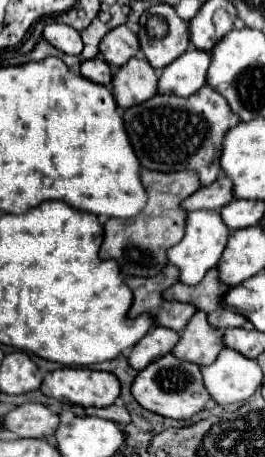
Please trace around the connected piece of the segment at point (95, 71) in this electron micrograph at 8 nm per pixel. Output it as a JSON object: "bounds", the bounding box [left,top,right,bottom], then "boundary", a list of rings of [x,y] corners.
{"bounds":[81,57,113,85],"boundary":[[[101,57],[83,61],[83,63],[81,63],[81,75],[83,75],[85,79],[91,79],[93,83],[99,83],[99,85],[109,85],[111,79],[113,79],[111,65],[105,63]]]}

